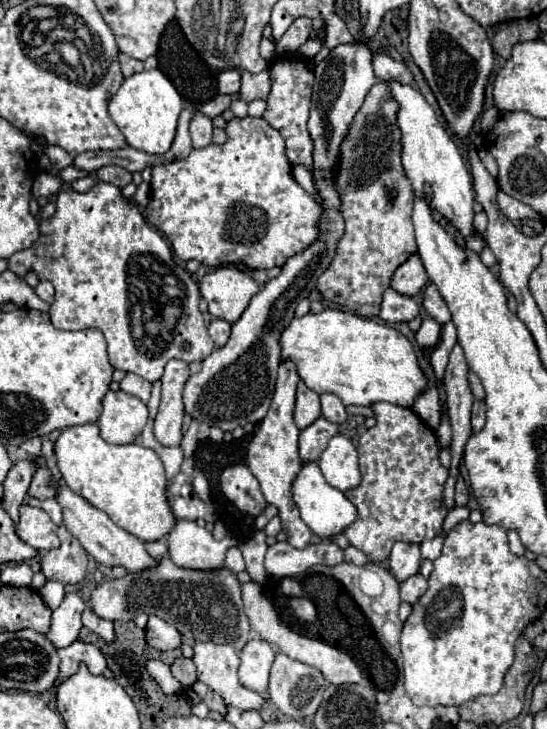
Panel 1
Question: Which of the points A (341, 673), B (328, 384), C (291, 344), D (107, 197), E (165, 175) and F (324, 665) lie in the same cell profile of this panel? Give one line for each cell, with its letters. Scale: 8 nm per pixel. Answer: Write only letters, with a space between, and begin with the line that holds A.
A F
B C
D
E

